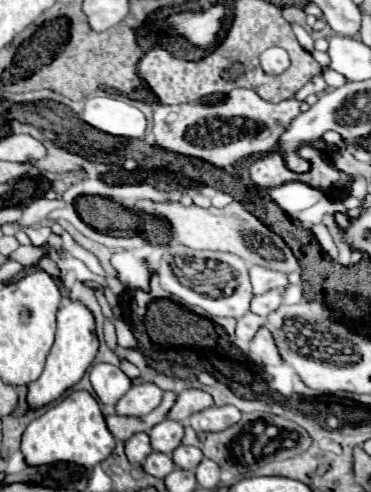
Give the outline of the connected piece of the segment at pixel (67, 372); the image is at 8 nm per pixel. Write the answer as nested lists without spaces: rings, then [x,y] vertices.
[[[72,300],[58,310],[56,340],[54,340],[54,346],[48,354],[44,372],[36,382],[32,382],[28,386],[30,408],[40,408],[44,404],[50,404],[52,400],[60,398],[68,388],[72,388],[76,382],[80,382],[80,378],[84,376],[84,372],[88,370],[88,366],[92,364],[92,360],[98,354],[98,336],[94,334],[94,328],[96,328],[94,314],[82,302]]]

